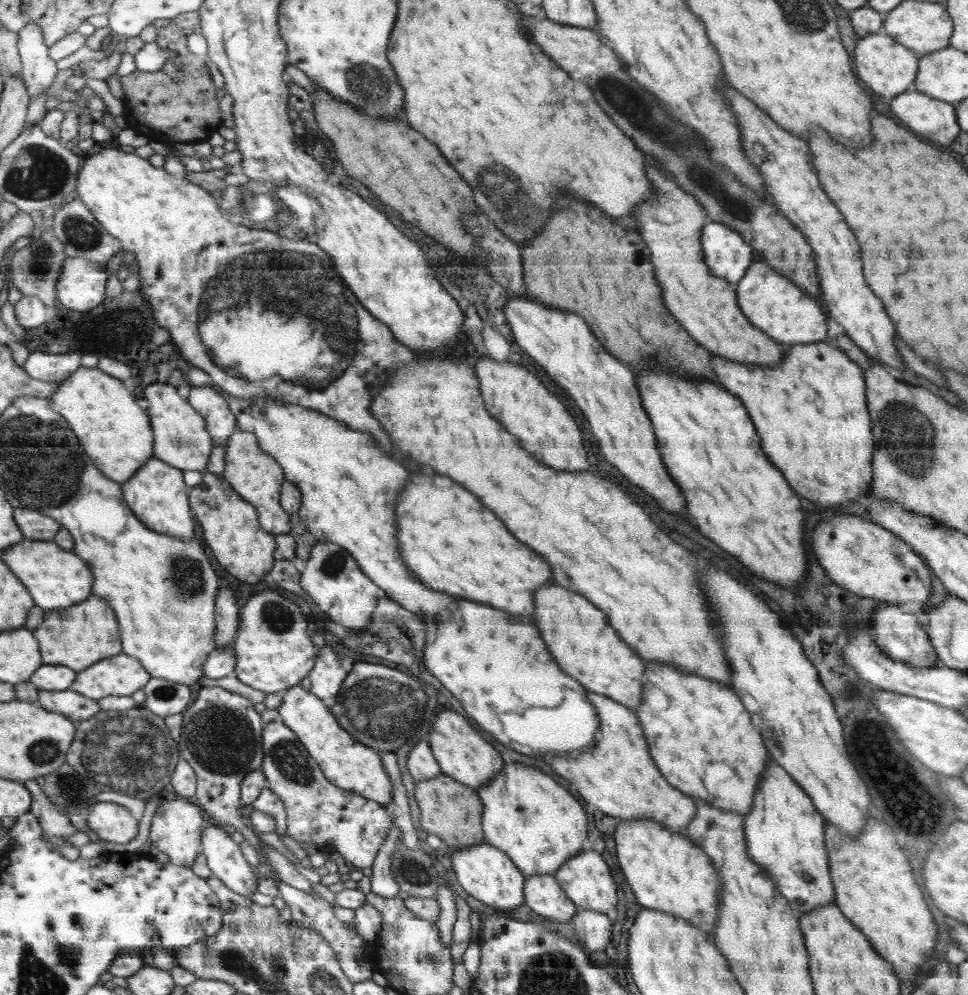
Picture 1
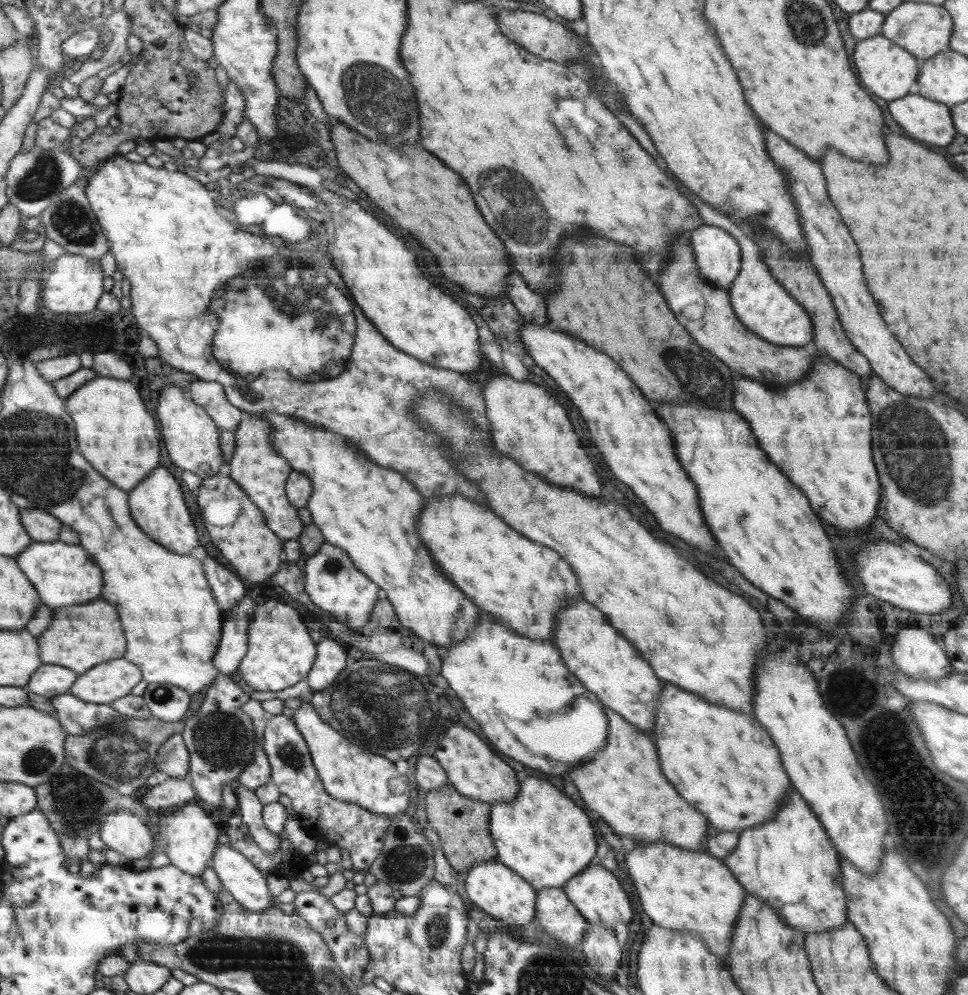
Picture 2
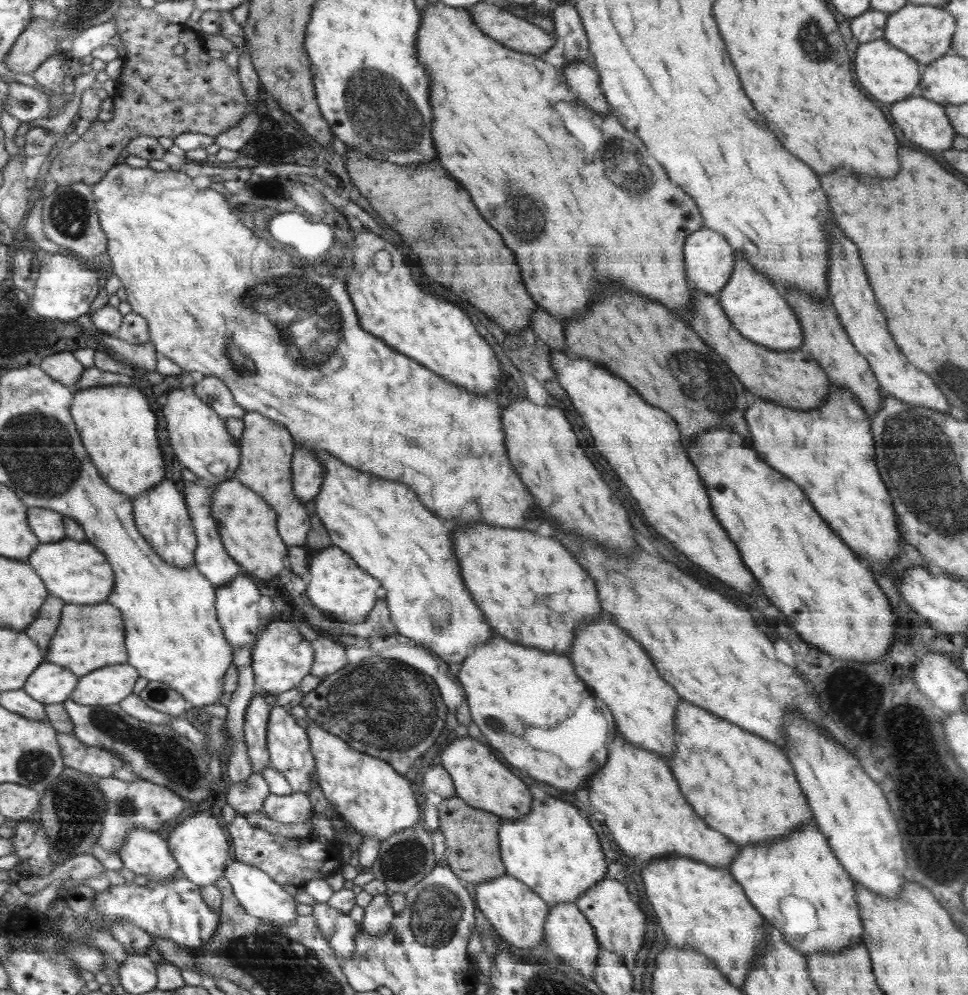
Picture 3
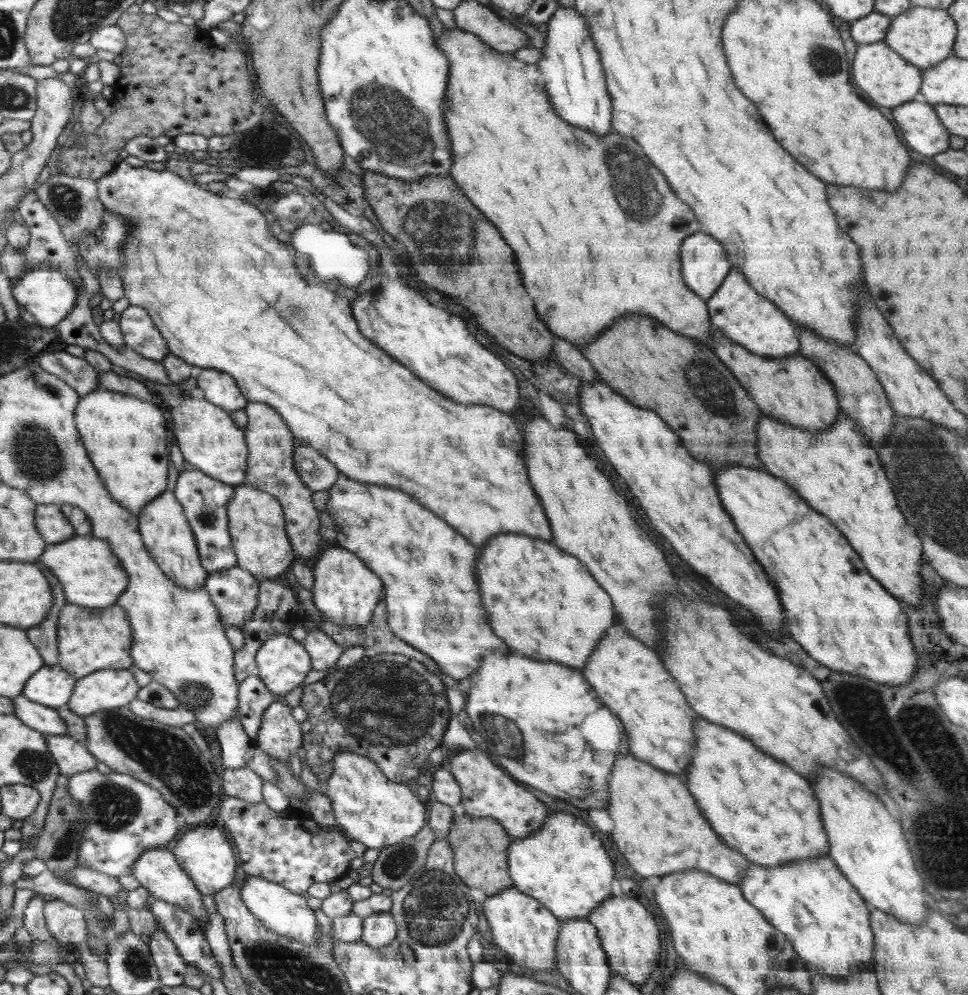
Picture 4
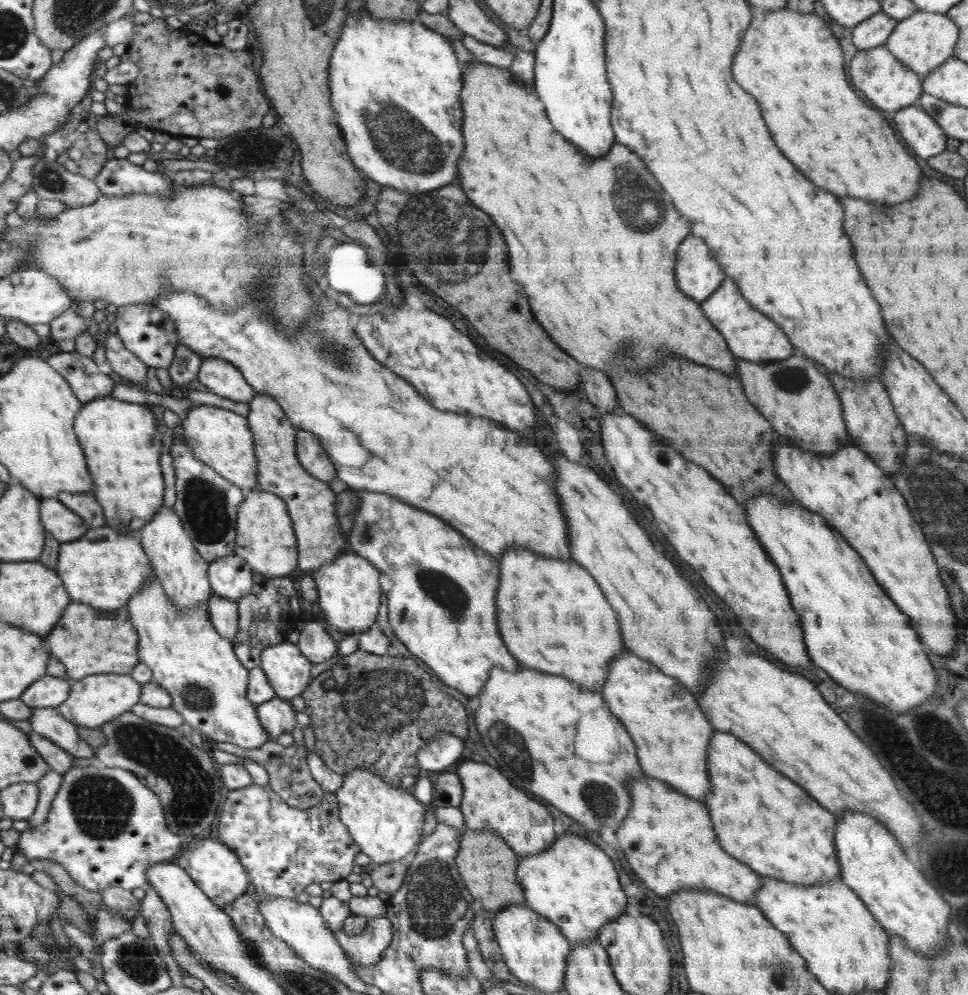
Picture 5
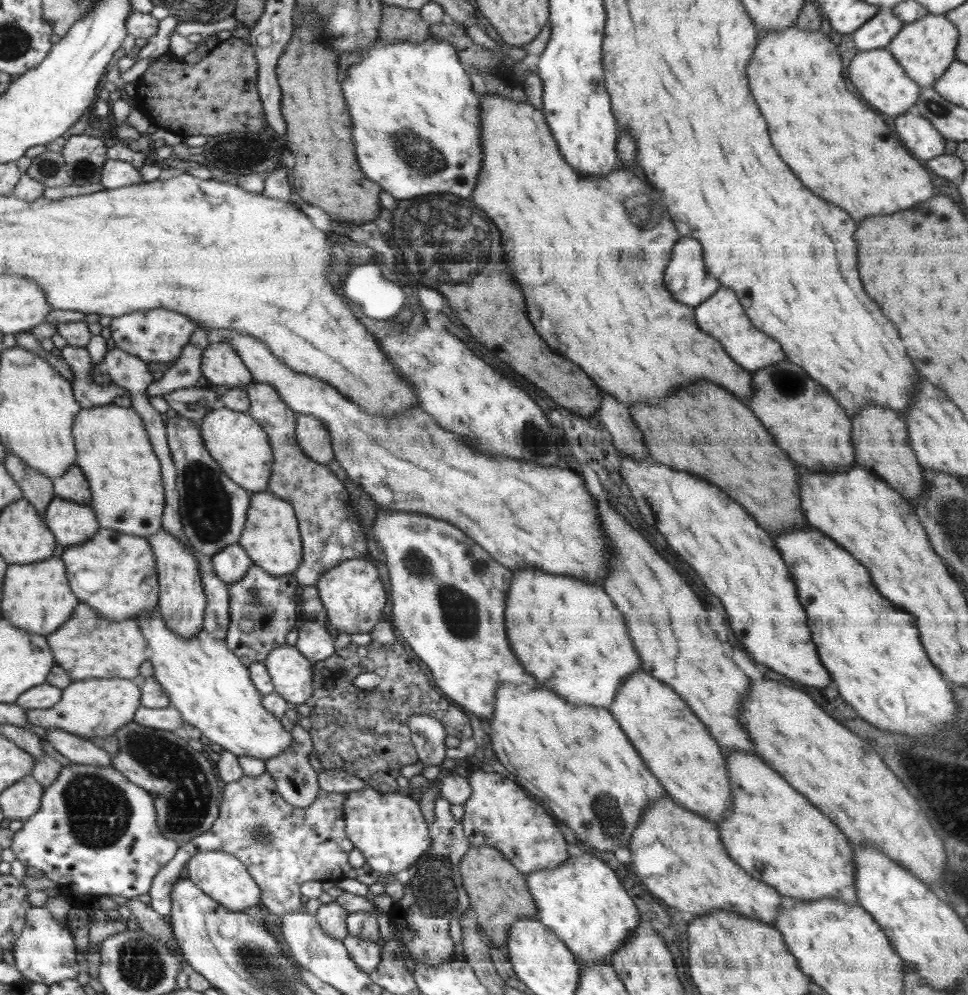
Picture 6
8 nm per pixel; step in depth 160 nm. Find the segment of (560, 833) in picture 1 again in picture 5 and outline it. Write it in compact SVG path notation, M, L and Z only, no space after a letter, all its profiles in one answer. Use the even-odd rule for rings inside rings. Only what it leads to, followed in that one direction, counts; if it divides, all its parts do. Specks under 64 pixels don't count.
M562 828L555 845L548 851L529 854L519 859L518 879L526 895L526 906L559 926L571 944L597 940L600 929L626 911L626 894L618 882L618 872L612 866L612 860L596 844L590 844L580 836L574 836L566 828Z

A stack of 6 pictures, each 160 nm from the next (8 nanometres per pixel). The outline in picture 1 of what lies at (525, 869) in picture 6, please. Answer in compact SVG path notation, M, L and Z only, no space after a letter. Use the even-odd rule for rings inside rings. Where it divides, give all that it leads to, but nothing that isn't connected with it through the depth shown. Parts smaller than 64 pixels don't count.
M455 711L438 712L430 738L431 749L442 768L442 773L458 783L470 786L476 792L490 783L504 768L500 754Z

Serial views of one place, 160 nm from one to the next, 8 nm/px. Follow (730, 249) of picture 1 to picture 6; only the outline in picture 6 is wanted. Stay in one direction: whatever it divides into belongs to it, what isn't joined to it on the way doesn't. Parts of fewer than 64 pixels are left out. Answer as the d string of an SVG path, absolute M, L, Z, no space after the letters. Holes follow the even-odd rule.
M680 238L676 258L668 264L668 290L687 306L698 307L722 288L720 280L708 274L702 262L703 248L694 238Z

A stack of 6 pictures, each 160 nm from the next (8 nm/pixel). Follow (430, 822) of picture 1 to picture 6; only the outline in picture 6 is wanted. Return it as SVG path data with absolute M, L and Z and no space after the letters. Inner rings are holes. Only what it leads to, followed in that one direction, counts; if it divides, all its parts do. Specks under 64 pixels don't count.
M490 846L470 847L462 860L464 886L471 895L472 912L486 942L491 946L506 948L511 927L520 919L536 918L538 908L527 886L526 876L502 852Z

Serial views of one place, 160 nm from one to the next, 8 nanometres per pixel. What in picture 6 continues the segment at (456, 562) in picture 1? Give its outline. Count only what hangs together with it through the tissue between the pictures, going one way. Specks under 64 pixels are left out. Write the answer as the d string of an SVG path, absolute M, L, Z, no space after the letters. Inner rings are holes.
M522 567L513 574L516 582L512 582L512 594L508 594L508 638L512 638L512 650L520 654L520 662L524 662L532 674L538 674L536 680L540 684L560 690L556 693L564 694L574 706L592 704L609 708L618 688L631 674L641 670L642 660L634 652L624 618L608 598L607 591L591 582L584 584L574 580L573 576L548 574L532 568Z

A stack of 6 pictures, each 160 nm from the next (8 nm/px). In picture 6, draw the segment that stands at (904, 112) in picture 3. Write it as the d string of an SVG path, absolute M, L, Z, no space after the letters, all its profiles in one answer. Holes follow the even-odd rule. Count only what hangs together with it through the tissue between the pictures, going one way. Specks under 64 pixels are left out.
M908 111L894 120L894 128L898 128L898 138L904 146L920 160L930 160L944 154L946 139L931 122L923 116L908 114Z

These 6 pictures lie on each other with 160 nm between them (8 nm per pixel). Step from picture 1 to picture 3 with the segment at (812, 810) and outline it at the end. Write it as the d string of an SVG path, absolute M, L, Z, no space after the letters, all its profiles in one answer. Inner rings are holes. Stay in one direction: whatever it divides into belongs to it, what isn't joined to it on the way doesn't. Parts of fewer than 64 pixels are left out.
M816 822L800 826L792 835L768 844L740 847L740 853L728 869L735 881L743 885L752 907L778 927L786 936L785 940L800 946L800 950L808 954L820 954L821 951L827 954L840 952L862 941L864 927L856 882L839 861ZM798 900L800 904L808 902L814 912L802 912L798 908Z

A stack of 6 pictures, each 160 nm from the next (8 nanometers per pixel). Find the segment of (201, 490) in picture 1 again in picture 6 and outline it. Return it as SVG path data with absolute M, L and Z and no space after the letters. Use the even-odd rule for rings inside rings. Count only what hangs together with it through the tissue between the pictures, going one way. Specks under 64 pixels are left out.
M268 490L252 495L246 528L237 543L251 558L253 565L262 567L268 574L285 575L294 572L303 561L302 532L295 509L286 499Z

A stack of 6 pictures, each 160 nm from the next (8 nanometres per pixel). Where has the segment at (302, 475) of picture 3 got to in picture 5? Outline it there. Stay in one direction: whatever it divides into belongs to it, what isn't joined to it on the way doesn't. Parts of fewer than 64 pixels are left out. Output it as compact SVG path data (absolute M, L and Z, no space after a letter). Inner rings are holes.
M298 430L295 435L296 454L300 464L312 476L329 483L338 475L338 470L317 436L305 430Z

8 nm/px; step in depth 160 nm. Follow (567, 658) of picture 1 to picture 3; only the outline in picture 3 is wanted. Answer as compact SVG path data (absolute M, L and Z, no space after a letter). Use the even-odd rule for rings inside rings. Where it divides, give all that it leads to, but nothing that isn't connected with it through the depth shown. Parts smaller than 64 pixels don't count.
M604 614L594 624L580 628L576 634L576 646L568 656L578 675L592 687L595 698L604 700L614 712L617 732L628 742L655 751L669 761L676 747L675 714L682 698L654 668L654 660L632 640L622 628L612 624L612 616Z

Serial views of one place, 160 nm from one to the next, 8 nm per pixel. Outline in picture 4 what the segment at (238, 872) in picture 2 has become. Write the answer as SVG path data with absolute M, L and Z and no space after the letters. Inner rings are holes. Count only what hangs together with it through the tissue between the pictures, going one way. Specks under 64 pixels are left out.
M248 875L242 889L242 898L250 908L251 914L254 914L264 926L275 931L276 934L282 934L306 944L315 944L319 938L318 922L316 922L314 910L308 908L306 904L306 897L302 898L294 891L289 891L281 883L270 882L261 876Z

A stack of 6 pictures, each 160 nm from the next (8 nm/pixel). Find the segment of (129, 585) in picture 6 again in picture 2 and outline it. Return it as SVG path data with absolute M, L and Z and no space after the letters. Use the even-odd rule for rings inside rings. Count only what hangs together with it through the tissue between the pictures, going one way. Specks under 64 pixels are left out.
M33 540L28 548L14 558L20 562L20 568L32 582L36 582L36 590L40 590L42 604L52 606L54 610L68 605L84 605L102 597L103 570L96 566L91 555L79 544L66 544L60 540L54 542L38 542Z

